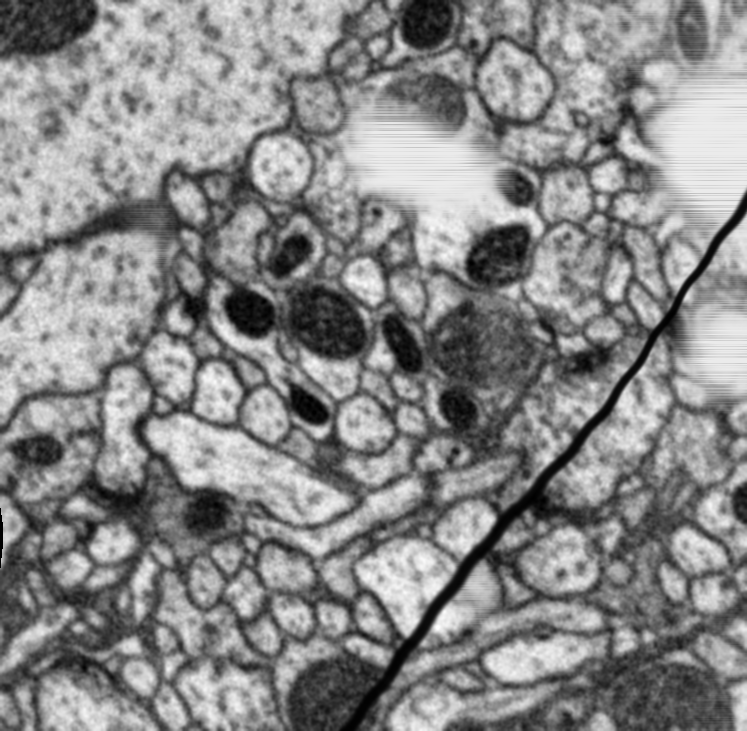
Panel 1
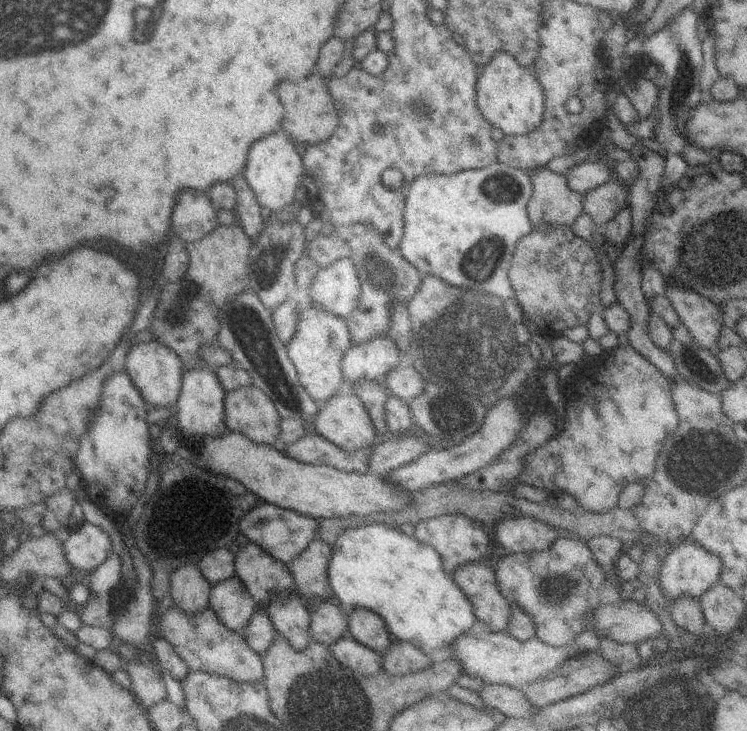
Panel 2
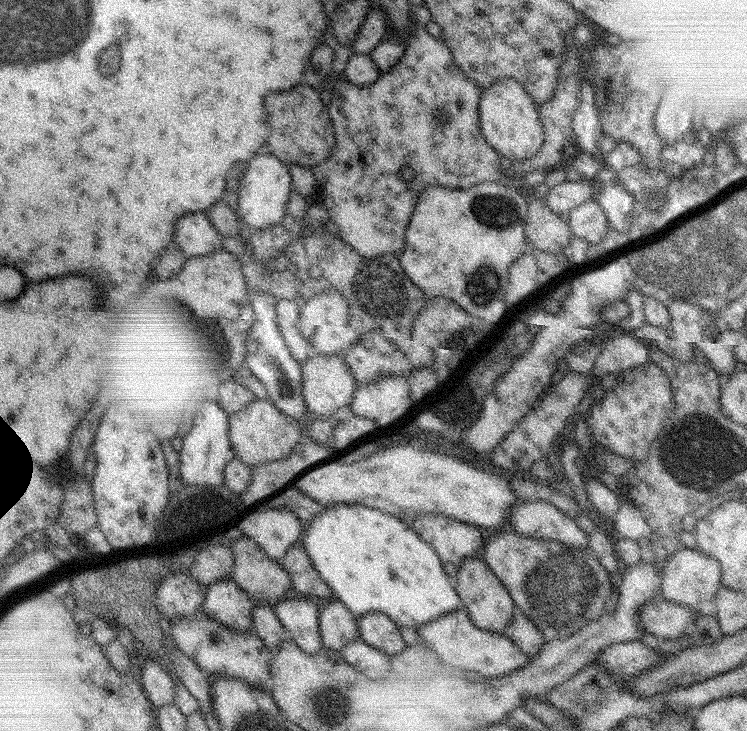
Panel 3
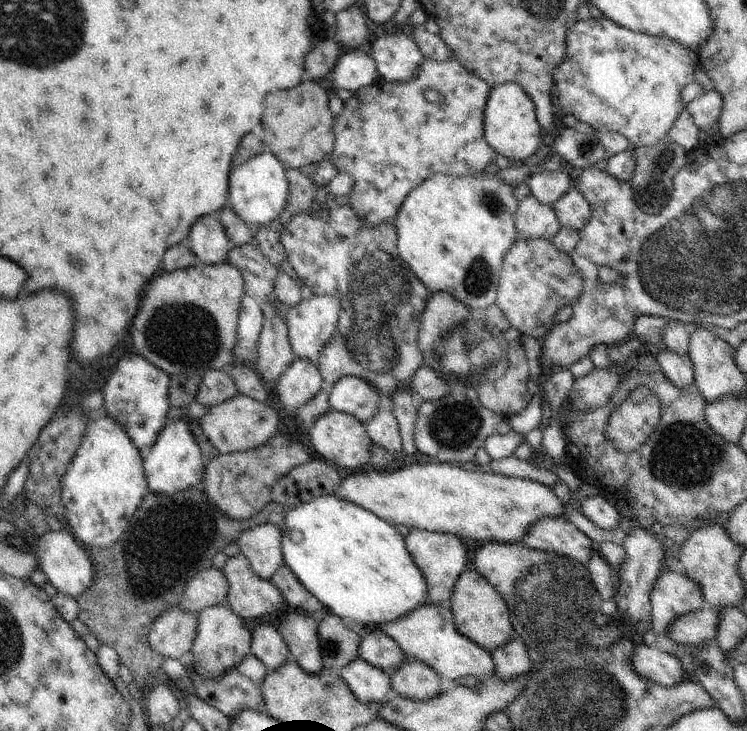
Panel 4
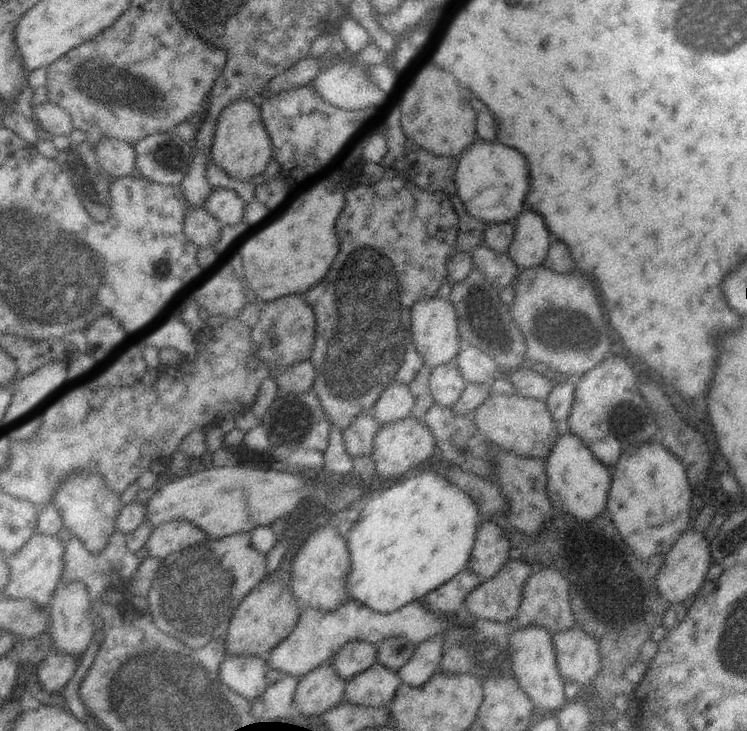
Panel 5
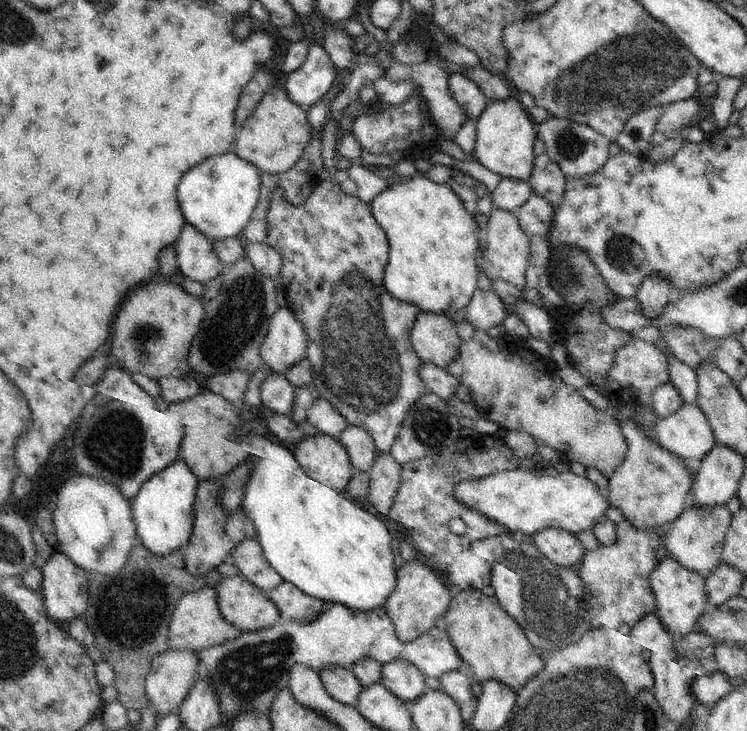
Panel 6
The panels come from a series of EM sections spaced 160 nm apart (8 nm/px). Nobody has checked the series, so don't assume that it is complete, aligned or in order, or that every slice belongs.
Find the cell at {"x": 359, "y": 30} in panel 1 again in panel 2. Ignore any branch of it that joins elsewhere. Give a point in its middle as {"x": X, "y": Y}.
{"x": 362, "y": 10}

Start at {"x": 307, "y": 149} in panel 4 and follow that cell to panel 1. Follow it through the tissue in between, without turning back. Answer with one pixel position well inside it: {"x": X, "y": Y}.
{"x": 319, "y": 110}

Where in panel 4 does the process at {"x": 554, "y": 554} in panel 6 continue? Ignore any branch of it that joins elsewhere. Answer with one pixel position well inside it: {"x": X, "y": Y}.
{"x": 555, "y": 535}

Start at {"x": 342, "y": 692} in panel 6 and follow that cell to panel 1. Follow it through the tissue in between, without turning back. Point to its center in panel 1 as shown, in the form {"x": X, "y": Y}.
{"x": 296, "y": 617}

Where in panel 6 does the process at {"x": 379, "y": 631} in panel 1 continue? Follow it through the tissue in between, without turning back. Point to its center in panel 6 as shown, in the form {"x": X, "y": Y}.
{"x": 407, "y": 683}

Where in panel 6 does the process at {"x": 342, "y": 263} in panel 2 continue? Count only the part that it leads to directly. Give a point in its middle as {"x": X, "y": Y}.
{"x": 285, "y": 345}

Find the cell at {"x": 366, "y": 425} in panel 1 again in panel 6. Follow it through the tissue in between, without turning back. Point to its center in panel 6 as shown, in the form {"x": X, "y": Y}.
{"x": 324, "y": 458}

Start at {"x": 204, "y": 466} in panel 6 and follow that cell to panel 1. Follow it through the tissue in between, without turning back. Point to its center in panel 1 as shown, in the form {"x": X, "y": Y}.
{"x": 266, "y": 417}

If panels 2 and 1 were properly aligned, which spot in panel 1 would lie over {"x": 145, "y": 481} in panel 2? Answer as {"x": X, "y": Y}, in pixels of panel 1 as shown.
{"x": 152, "y": 486}

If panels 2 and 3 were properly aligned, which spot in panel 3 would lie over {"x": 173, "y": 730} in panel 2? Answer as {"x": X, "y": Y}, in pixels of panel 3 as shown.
{"x": 176, "y": 719}

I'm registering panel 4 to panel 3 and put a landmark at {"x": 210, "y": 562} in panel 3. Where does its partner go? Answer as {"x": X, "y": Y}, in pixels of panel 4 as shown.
{"x": 209, "y": 576}

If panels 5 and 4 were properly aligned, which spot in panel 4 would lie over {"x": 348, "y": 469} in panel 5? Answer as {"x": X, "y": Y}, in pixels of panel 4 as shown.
{"x": 392, "y": 475}

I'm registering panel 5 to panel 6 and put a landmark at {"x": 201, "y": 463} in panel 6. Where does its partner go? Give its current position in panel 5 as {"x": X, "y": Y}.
{"x": 553, "y": 452}

